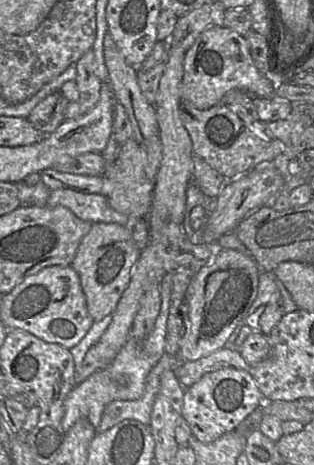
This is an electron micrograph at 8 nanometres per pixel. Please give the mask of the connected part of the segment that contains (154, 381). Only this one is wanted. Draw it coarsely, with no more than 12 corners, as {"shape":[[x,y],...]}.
{"shape":[[164,353],[137,400],[115,400],[104,410],[99,433],[124,420],[149,425],[161,374],[174,369],[180,356]]}

